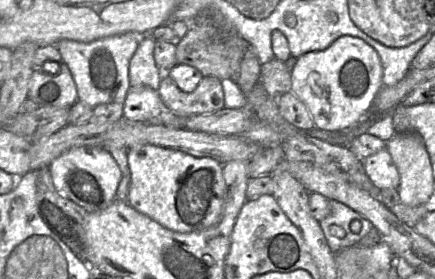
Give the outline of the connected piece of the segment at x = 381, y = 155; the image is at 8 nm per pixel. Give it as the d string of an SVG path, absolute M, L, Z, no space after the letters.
M387 149L366 157L363 159L363 165L376 189L398 189L400 175Z

